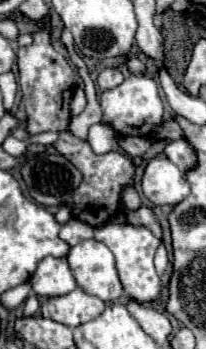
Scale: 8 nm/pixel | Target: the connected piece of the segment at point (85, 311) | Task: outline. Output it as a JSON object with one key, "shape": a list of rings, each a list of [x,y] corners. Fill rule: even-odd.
{"shape":[[[79,286],[65,296],[55,296],[41,304],[41,312],[45,318],[61,322],[69,328],[75,328],[83,322],[97,318],[103,310],[105,302],[99,300],[97,296],[83,292]]]}

